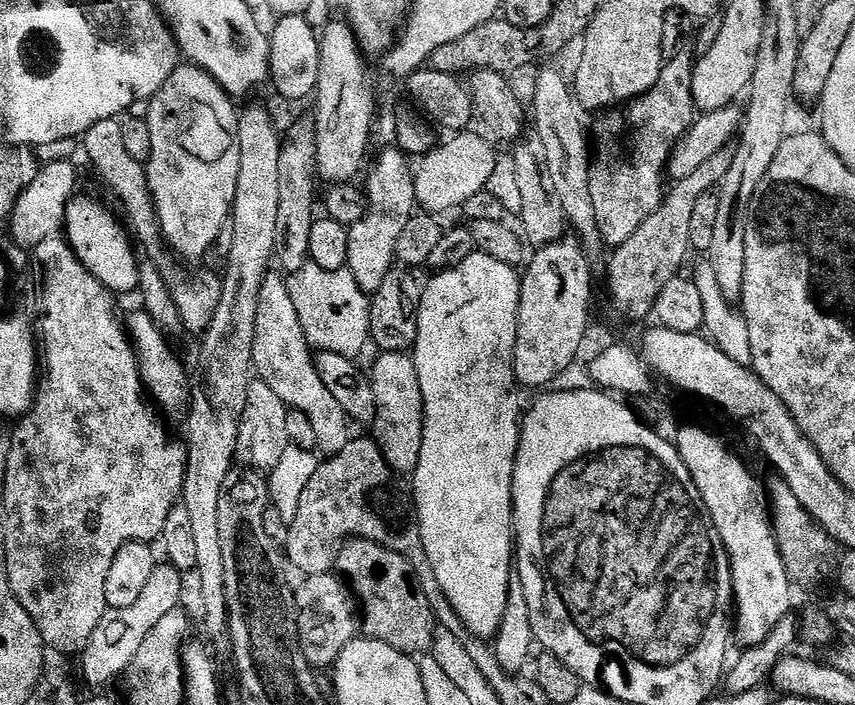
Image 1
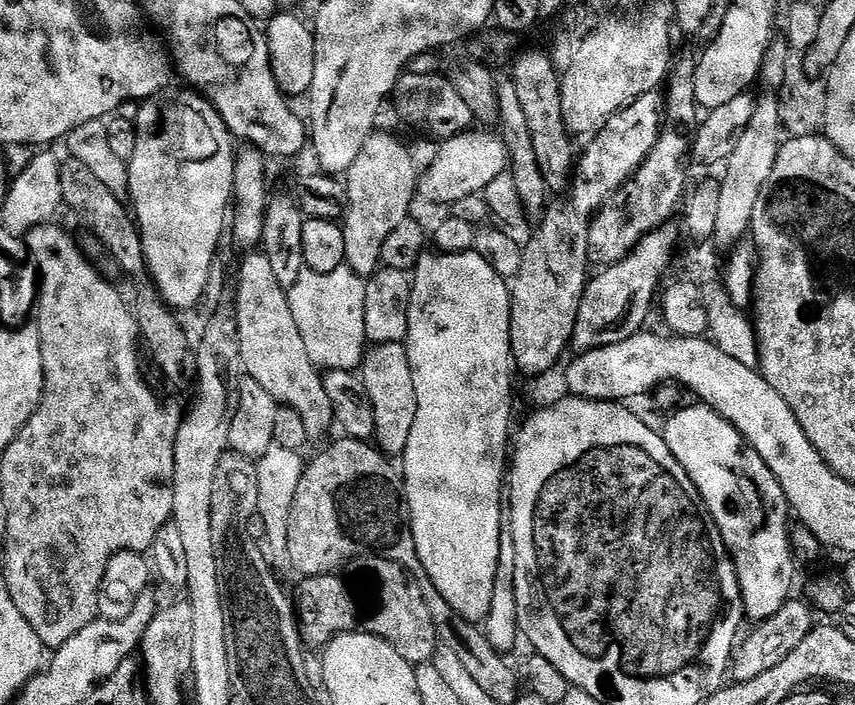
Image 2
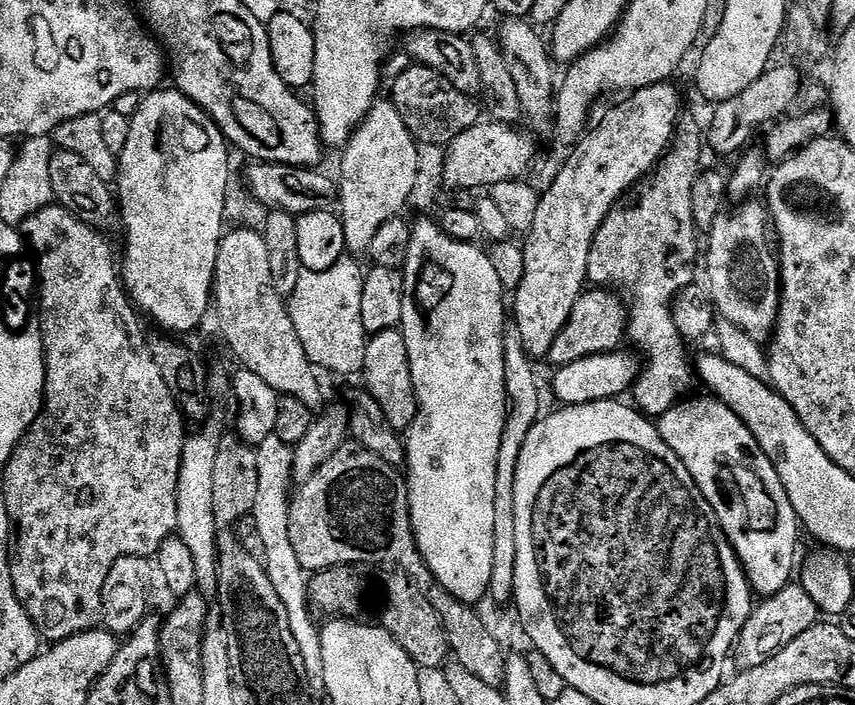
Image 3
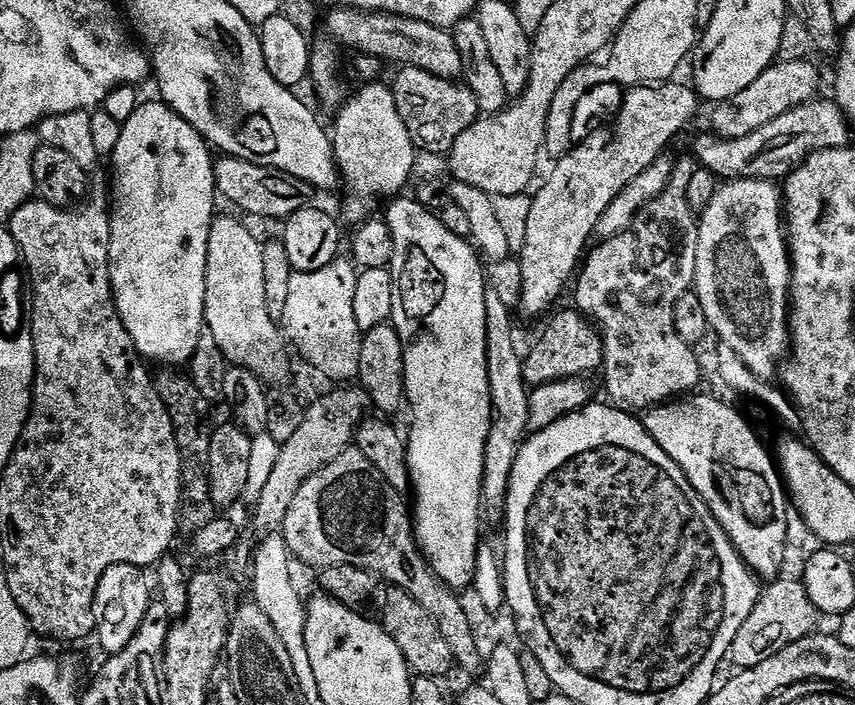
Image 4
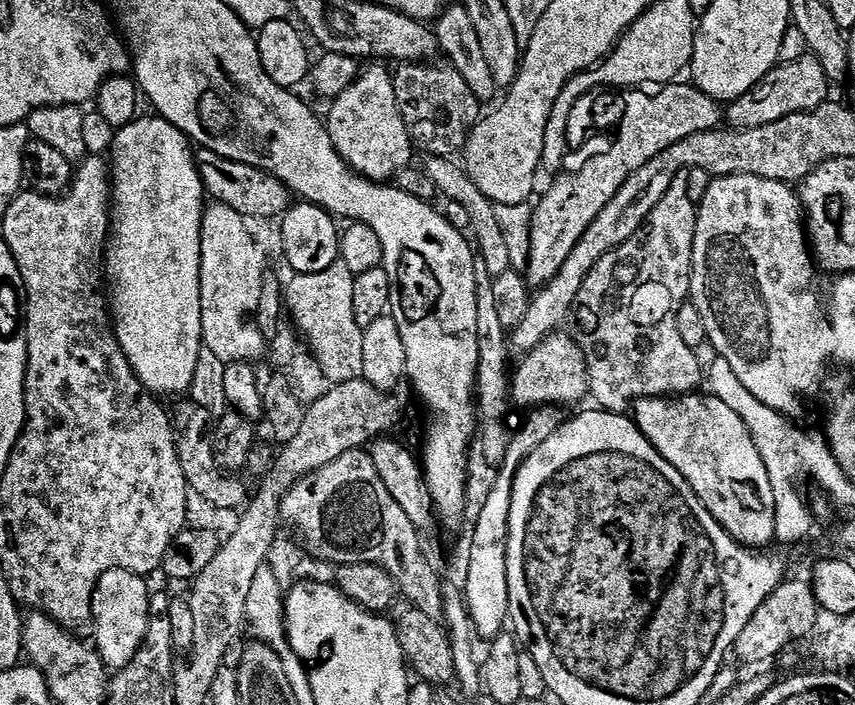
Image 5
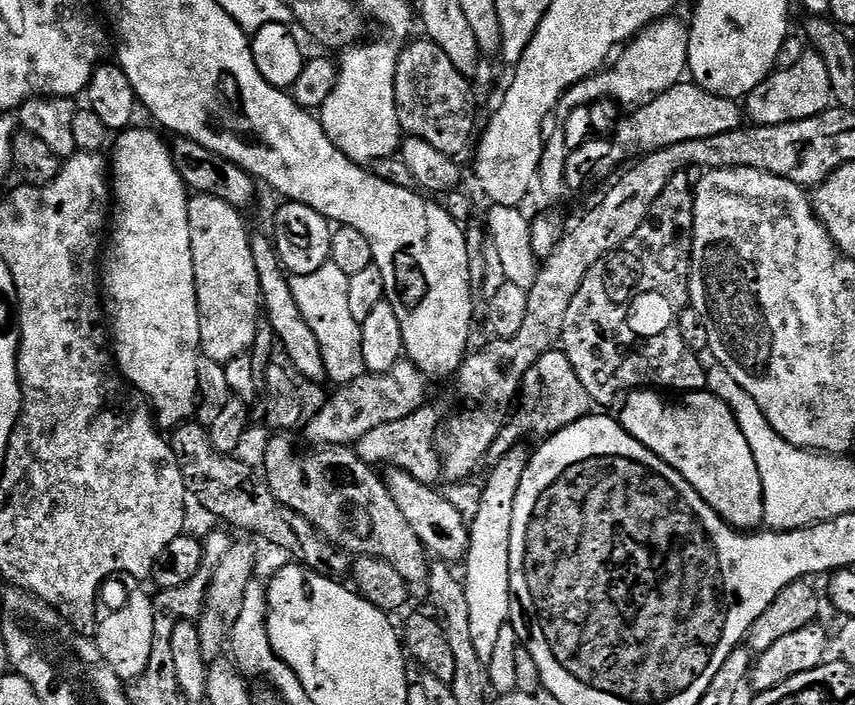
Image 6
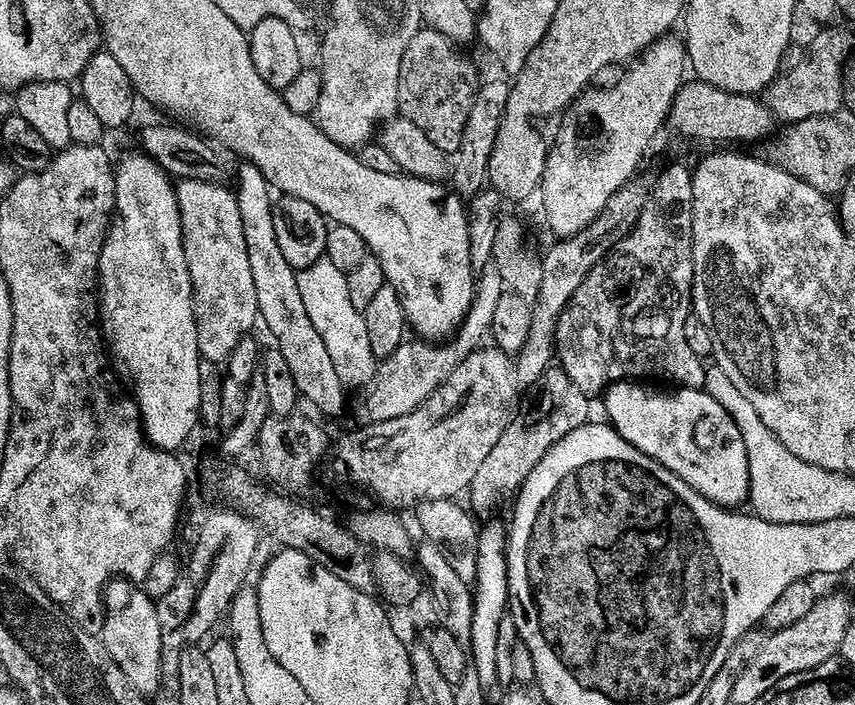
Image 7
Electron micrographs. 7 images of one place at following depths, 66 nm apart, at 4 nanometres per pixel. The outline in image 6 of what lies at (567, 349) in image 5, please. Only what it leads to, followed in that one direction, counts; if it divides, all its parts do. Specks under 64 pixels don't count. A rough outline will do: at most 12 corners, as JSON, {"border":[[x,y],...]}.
{"border":[[562,350],[524,374],[520,409],[492,447],[547,438],[593,411]]}

